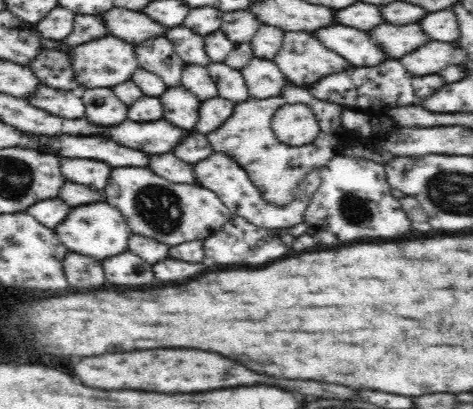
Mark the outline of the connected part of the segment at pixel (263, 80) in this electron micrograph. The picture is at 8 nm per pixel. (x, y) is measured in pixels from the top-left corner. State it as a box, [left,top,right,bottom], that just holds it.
[240,57,290,99]

